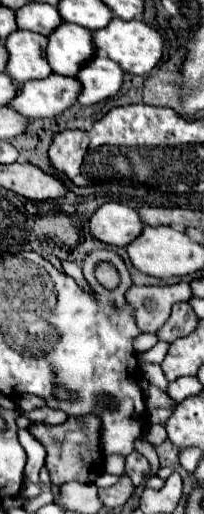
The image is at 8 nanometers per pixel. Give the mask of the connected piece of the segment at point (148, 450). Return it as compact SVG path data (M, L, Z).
M139 436L139 438L135 440L135 450L141 452L141 454L149 460L149 464L151 464L151 474L155 474L155 472L159 470L159 458L157 458L155 448L153 448L143 436Z

